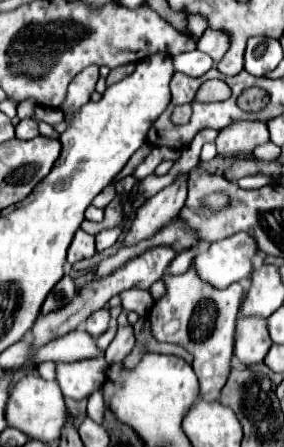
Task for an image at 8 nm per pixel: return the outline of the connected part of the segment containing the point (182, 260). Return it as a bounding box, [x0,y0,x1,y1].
[169,247,197,273]

